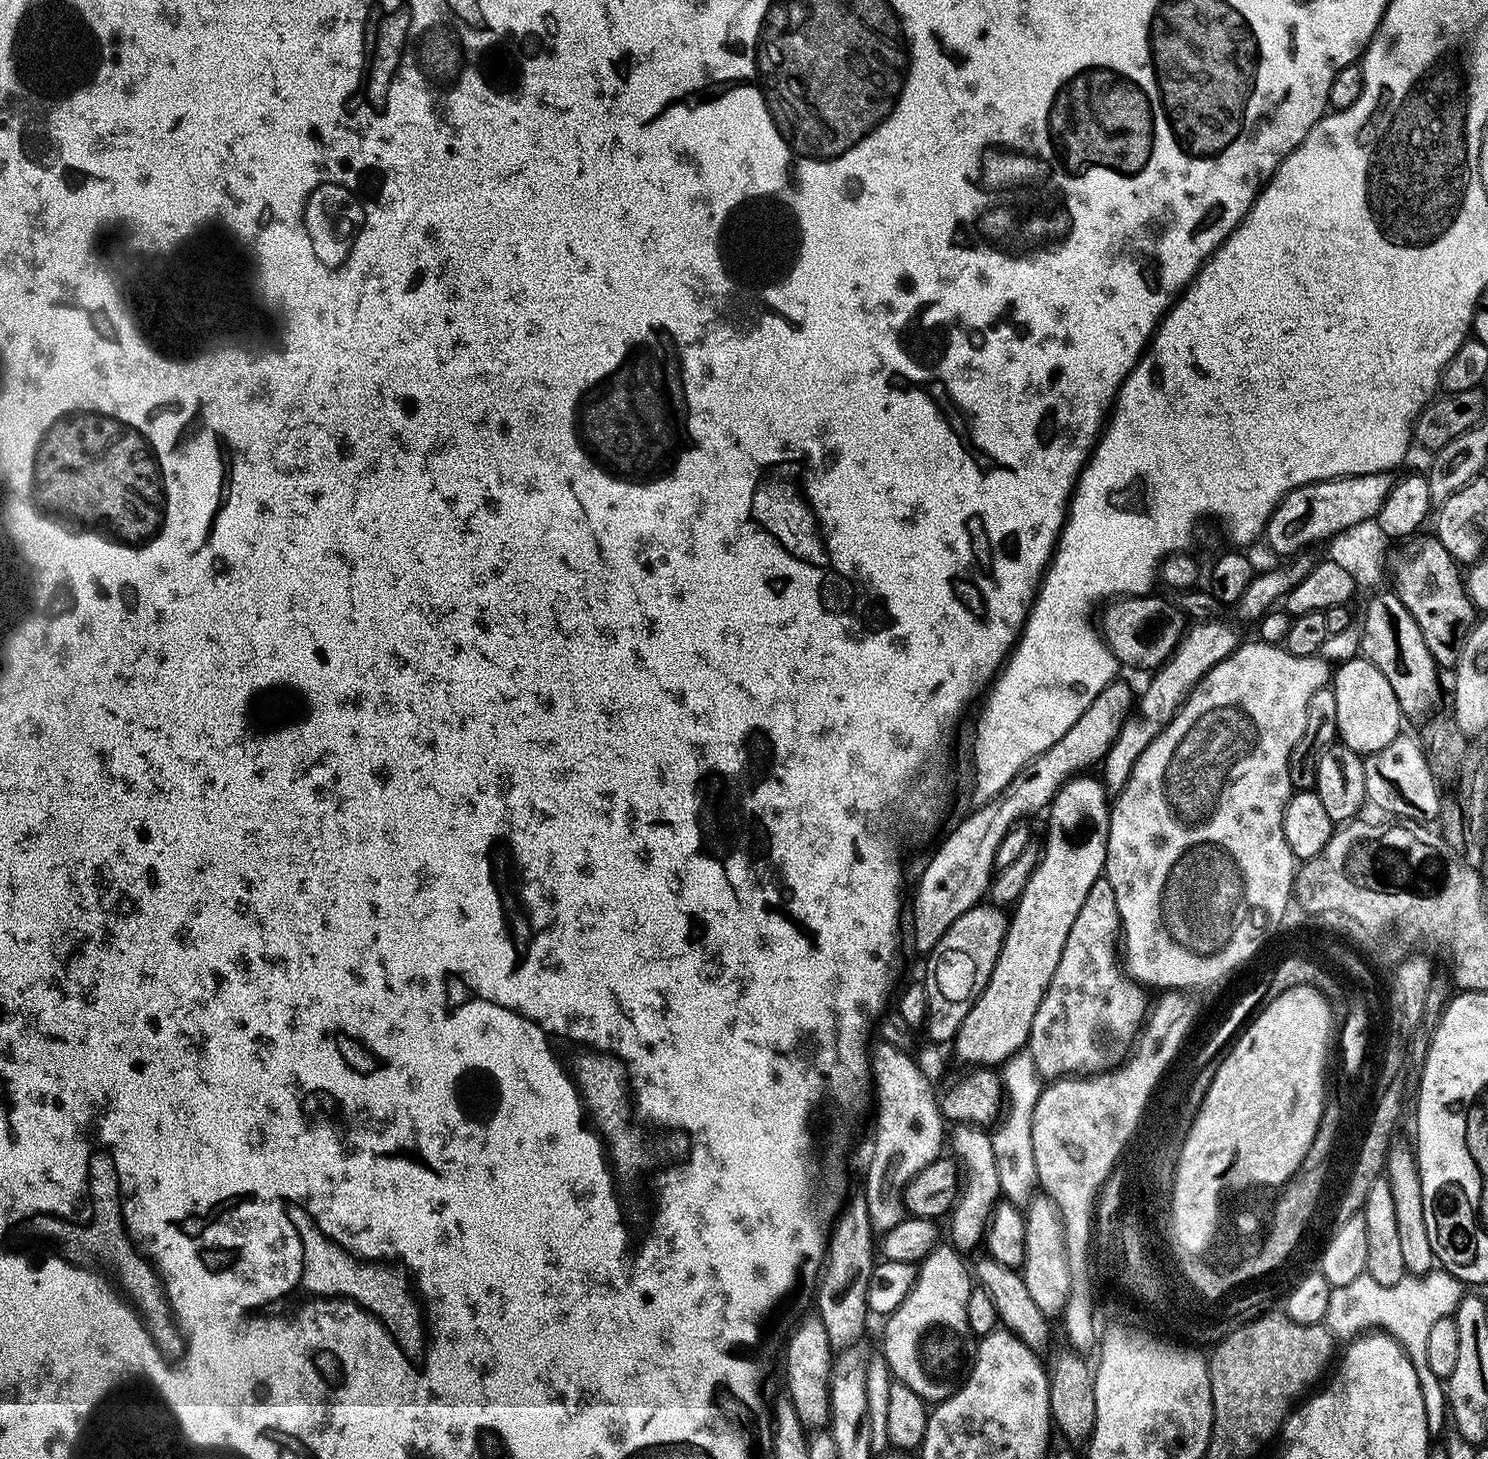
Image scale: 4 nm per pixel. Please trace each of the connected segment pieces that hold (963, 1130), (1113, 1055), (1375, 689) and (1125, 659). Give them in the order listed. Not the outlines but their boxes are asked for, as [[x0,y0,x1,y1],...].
[[950,1124,1001,1252],[1026,878,1150,1077],[1330,658,1401,756],[1098,594,1186,670]]

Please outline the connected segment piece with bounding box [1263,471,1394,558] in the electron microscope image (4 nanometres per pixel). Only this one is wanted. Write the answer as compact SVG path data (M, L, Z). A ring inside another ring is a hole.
M1391 471L1362 474L1361 476L1338 476L1335 480L1319 480L1303 484L1286 494L1276 504L1263 539L1277 552L1280 558L1291 558L1301 550L1308 550L1319 540L1328 542L1338 533L1360 522L1375 520L1382 510L1382 502L1390 494L1394 476Z

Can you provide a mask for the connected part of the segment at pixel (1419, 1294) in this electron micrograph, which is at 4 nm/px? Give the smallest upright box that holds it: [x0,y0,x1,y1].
[1324,1268,1465,1438]

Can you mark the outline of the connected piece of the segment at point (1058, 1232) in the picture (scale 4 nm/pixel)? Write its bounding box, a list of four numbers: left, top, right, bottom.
[1022,1194,1069,1313]

